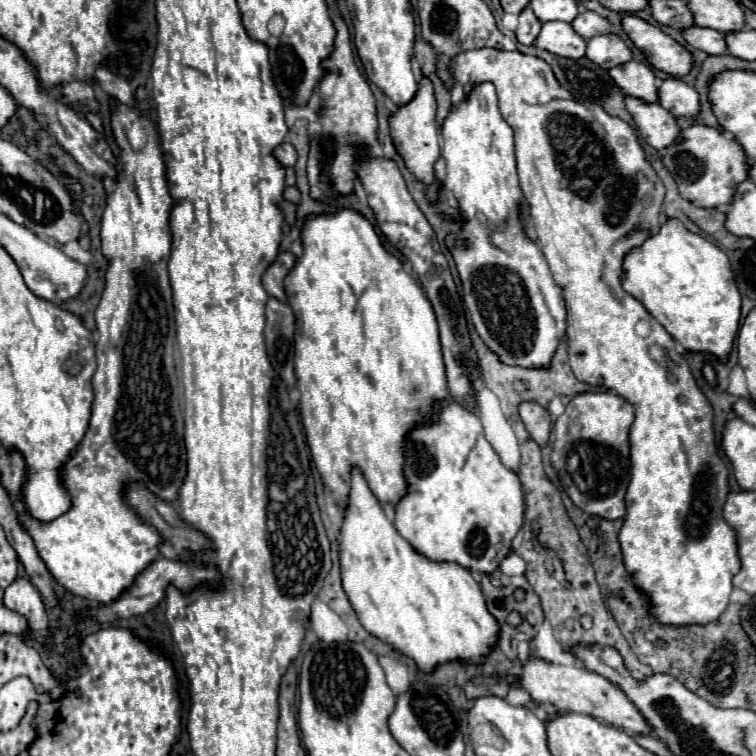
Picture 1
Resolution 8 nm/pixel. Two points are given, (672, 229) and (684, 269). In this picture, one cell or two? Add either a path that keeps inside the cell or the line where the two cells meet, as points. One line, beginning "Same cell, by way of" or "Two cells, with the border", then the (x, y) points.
Same cell, by way of (676, 248)

